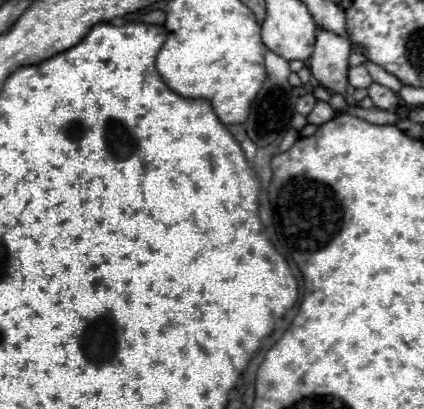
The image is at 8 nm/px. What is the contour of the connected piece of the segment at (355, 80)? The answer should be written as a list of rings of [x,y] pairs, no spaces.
[[[360,64],[360,66],[350,68],[350,72],[348,72],[348,82],[350,82],[354,88],[368,88],[368,86],[372,84],[372,78],[370,78],[366,66]]]

